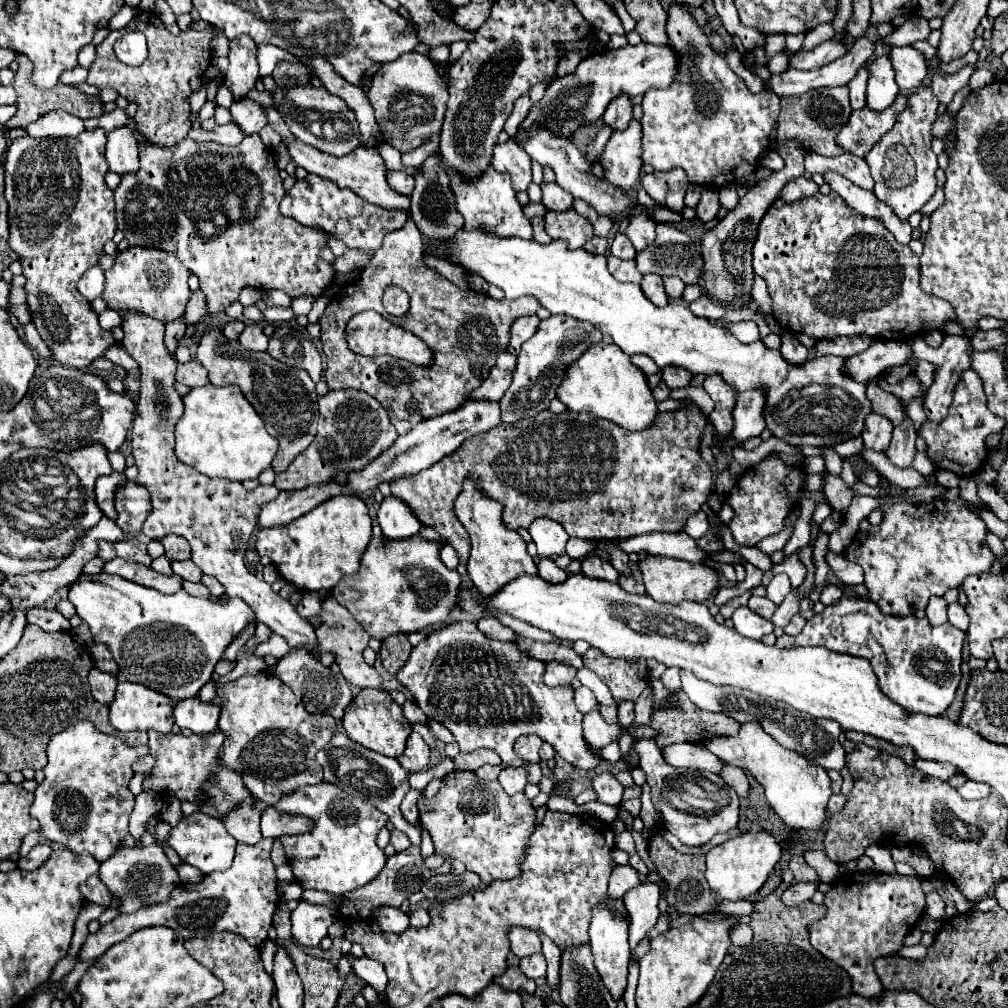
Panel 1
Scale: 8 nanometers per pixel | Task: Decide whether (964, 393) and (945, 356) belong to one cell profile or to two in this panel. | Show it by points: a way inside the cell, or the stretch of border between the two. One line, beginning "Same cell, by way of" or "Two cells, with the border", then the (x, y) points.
Two cells, with the border (927, 421), (941, 423), (945, 420), (948, 416), (949, 406), (953, 401), (954, 389), (957, 387), (961, 374), (971, 368)

